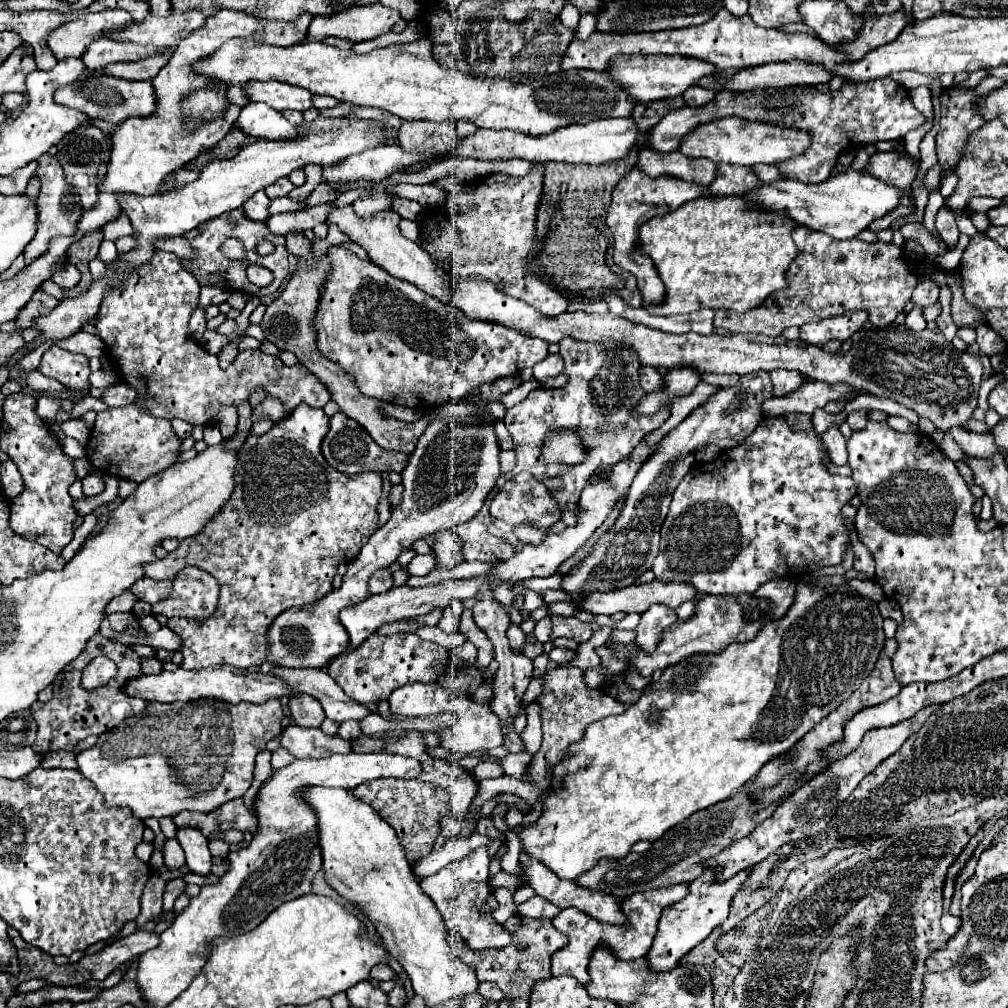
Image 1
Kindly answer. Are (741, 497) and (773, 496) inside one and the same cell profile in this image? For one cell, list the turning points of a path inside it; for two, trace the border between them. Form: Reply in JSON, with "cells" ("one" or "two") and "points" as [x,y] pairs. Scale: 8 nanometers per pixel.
{"cells":"one","points":[[745,502],[748,513]]}

